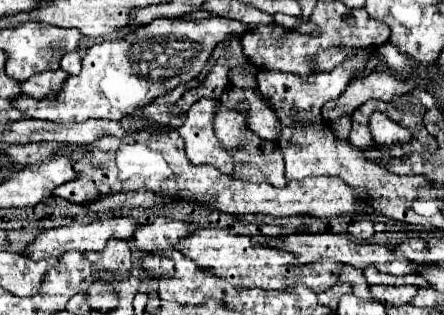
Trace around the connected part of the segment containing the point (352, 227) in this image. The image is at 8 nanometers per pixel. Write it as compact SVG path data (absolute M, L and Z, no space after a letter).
M357 220L349 224L349 236L355 240L367 240L373 236L373 222L371 220Z

